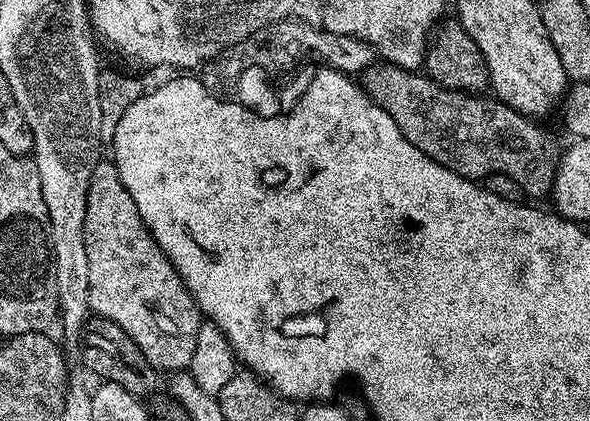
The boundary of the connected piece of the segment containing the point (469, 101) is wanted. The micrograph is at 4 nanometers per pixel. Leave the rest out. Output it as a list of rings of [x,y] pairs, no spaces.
[[[373,63],[359,74],[358,84],[375,105],[382,107],[382,111],[386,111],[386,115],[390,115],[394,123],[398,123],[398,131],[402,131],[402,135],[406,135],[406,139],[410,139],[410,143],[414,143],[418,151],[434,159],[434,163],[442,163],[442,167],[475,182],[484,179],[480,177],[490,176],[491,173],[496,177],[509,177],[528,199],[547,198],[551,194],[560,166],[561,146],[556,146],[555,139],[538,126],[540,124],[533,118],[511,109],[503,101],[497,101],[495,96],[459,93],[442,87],[423,72],[387,63]]]

